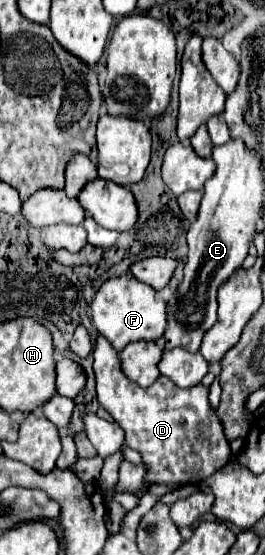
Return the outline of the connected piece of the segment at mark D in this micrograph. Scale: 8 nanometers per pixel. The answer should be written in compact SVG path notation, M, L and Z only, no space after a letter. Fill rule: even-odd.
M97 335L93 357L99 403L123 427L125 443L141 453L149 469L147 483L199 483L229 463L231 449L217 415L209 407L207 387L181 389L167 377L159 377L153 385L141 389L125 377L119 353L101 335Z

